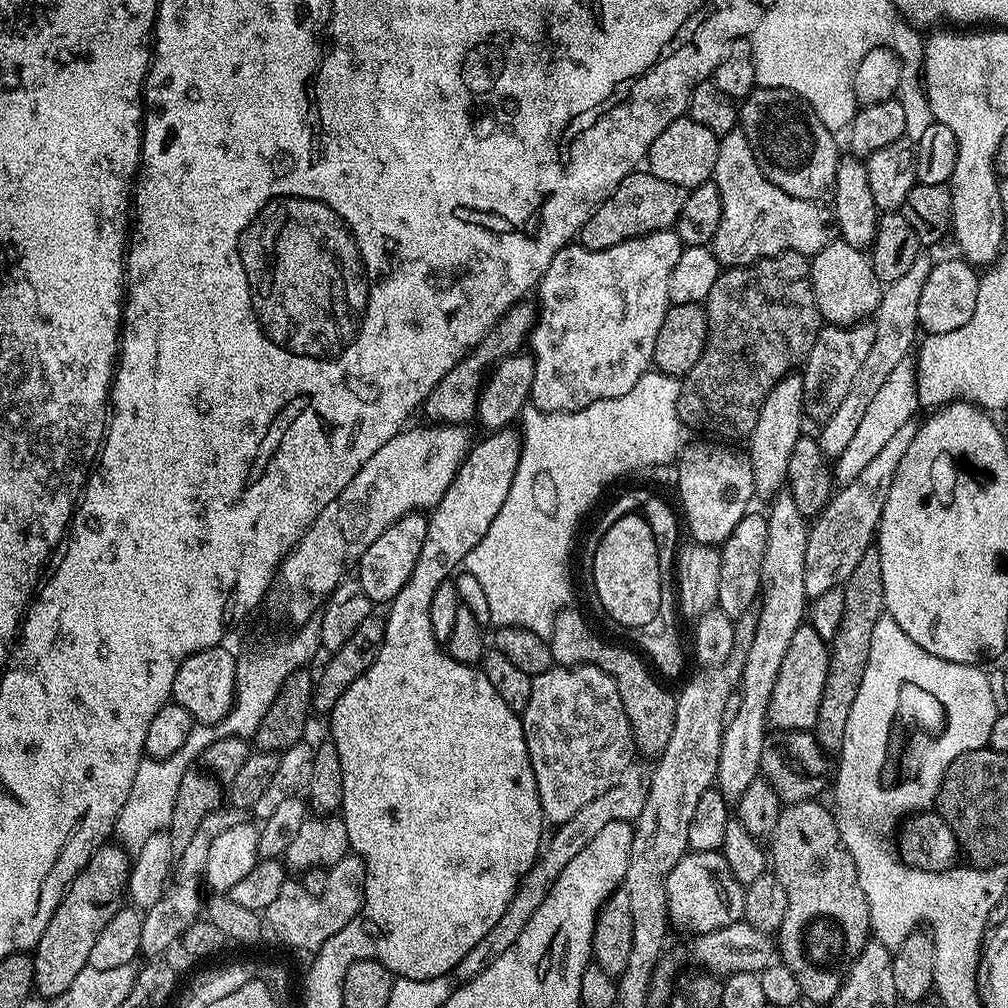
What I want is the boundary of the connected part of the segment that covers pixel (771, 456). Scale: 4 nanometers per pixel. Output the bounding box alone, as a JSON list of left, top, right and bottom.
[746,375,805,502]

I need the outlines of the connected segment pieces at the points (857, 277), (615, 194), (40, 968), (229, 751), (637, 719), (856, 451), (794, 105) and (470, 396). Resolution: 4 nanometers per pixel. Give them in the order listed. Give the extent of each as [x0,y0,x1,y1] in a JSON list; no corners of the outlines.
[[810,238,882,324],[578,172,689,250],[32,842,129,998],[166,736,250,854],[547,606,676,758],[835,359,920,485],[738,88,842,202],[422,298,538,425]]

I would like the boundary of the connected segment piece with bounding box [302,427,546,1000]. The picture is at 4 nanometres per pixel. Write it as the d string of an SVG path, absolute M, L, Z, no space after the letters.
M506 427L489 431L485 436L488 436L485 440L480 440L477 444L475 441L469 447L468 453L464 455L464 461L460 463L460 468L456 471L454 482L450 482L446 494L442 494L435 508L427 513L426 538L422 542L422 550L418 553L418 562L414 562L414 570L410 578L406 578L406 586L402 586L402 590L398 590L396 597L387 605L388 616L386 615L384 620L384 640L380 643L376 661L361 676L354 678L354 682L350 682L350 690L346 690L346 694L338 698L338 702L330 713L330 719L332 719L330 742L338 750L338 762L342 762L342 794L344 795L342 819L346 826L349 849L364 862L364 901L358 914L354 914L354 918L350 918L350 922L346 922L346 926L342 926L342 930L334 934L334 938L327 940L315 952L311 957L312 965L308 966L307 971L303 973L302 978L310 978L310 988L318 989L316 994L319 1000L337 999L344 985L346 970L350 970L350 966L354 966L354 962L359 960L377 960L396 978L405 976L415 980L429 980L439 976L448 976L462 962L462 958L469 954L470 950L474 950L474 946L478 946L478 942L482 942L482 938L490 934L490 930L494 930L498 918L506 914L506 906L510 906L514 894L520 889L525 874L532 869L542 852L546 821L538 798L538 786L526 746L521 717L505 708L503 702L496 698L494 686L488 684L484 671L481 671L479 667L458 662L454 657L449 656L447 651L442 650L439 643L433 641L428 621L430 598L434 598L434 590L438 590L442 582L449 580L453 575L451 572L463 565L468 552L474 550L478 542L482 542L486 530L490 530L490 522L498 518L498 510L502 510L502 502L506 502L506 494L510 494L510 482L514 482L514 470L518 470L521 433L511 427Z

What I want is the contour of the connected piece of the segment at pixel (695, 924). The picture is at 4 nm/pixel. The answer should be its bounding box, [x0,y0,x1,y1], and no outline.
[666,850,745,934]

